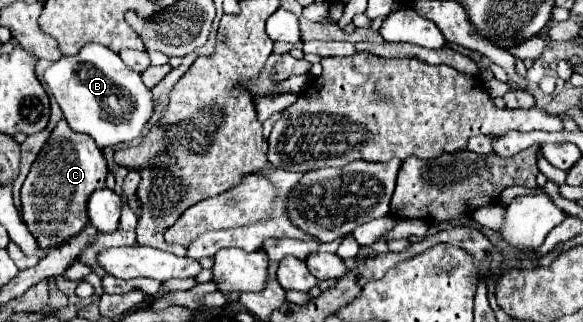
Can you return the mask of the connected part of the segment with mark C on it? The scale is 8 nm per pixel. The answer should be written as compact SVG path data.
M62 118L52 130L48 142L42 146L40 154L36 156L20 192L22 218L28 230L38 240L40 248L66 242L68 238L84 230L84 226L88 224L88 196L94 190L104 188L106 174L106 158L102 150L96 148L96 142L90 136L72 132L72 128L68 128L68 122Z

